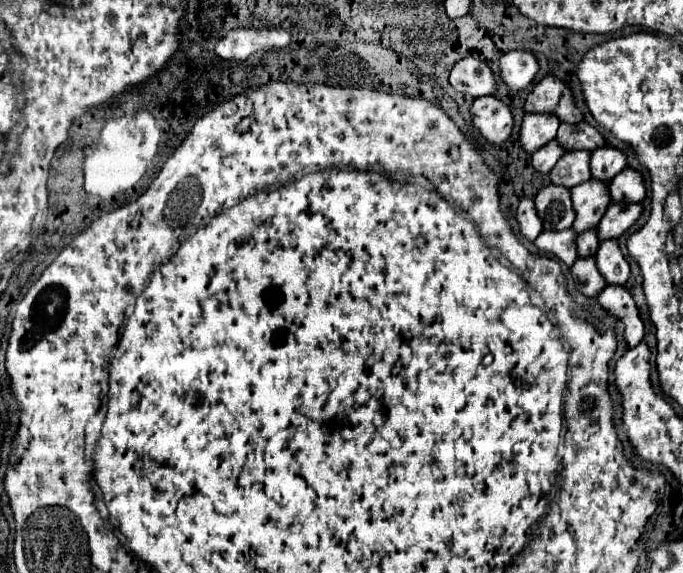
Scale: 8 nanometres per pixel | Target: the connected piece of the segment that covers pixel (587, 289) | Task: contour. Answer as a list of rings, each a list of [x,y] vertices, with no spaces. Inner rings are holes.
[[[577,258],[577,262],[571,268],[575,280],[577,280],[577,288],[585,294],[585,296],[597,296],[605,286],[607,280],[603,278],[603,274],[597,268],[595,258]]]

